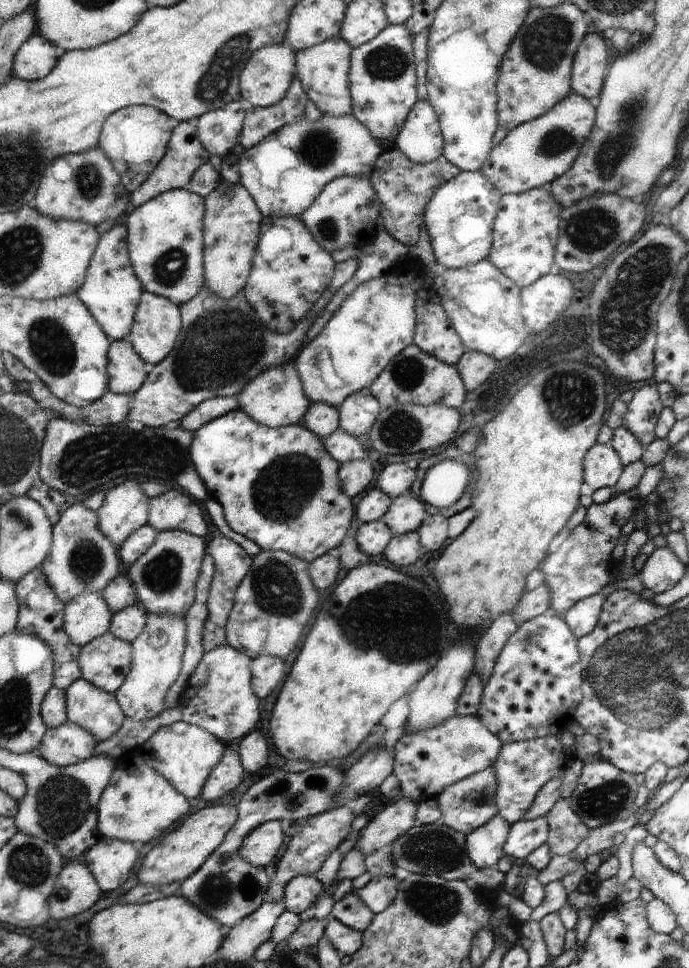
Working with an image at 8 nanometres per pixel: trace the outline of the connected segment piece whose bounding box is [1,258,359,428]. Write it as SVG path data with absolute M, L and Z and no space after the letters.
M359 258L347 260L343 264L337 264L335 268L335 280L331 282L329 290L319 298L319 302L311 308L311 312L287 334L273 330L267 322L263 322L257 314L257 310L249 304L247 294L241 292L235 298L227 300L211 292L211 288L205 284L205 288L195 296L195 300L181 304L183 310L183 332L179 336L179 342L171 356L163 364L151 366L151 374L143 388L137 394L115 394L109 392L103 400L95 402L93 406L79 408L73 406L61 398L57 398L51 388L41 382L41 378L29 370L17 356L11 352L1 352L7 376L13 378L13 382L27 382L29 394L33 400L37 400L45 410L57 412L57 418L67 418L73 422L89 422L93 426L101 424L117 424L125 422L129 418L135 426L149 426L149 428L165 428L169 422L183 422L195 408L199 408L205 400L213 398L233 398L241 396L245 388L249 388L263 372L271 368L285 366L289 362L295 362L297 354L303 350L307 334L311 332L313 322L319 318L319 314L327 308L329 300L343 288L359 270Z

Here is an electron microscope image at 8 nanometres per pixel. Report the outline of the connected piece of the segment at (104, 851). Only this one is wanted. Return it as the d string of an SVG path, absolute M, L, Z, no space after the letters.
M103 838L85 854L85 864L99 880L103 892L113 892L129 880L139 860L139 850L141 844L117 838Z

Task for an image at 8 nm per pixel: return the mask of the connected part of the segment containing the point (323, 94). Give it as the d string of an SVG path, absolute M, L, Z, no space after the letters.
M341 36L335 40L327 40L315 48L295 52L299 62L297 76L303 82L305 92L309 98L323 110L323 114L333 116L349 116L355 112L353 98L351 98L351 60L353 60L353 46Z

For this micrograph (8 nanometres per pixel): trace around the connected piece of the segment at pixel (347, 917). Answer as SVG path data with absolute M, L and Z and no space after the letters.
M349 892L345 900L341 900L341 902L335 904L333 912L327 916L325 922L331 924L335 920L341 920L343 924L347 924L353 930L365 932L373 924L375 912L369 908L369 904L363 902L363 898L359 898L357 894Z

